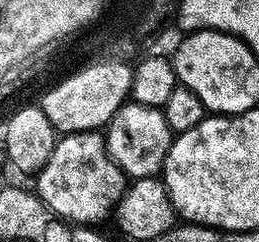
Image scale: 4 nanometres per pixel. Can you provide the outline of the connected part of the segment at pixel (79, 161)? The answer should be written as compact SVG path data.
M96 130L61 135L54 146L54 154L50 154L50 162L46 162L41 172L35 173L34 180L34 191L45 208L49 208L57 218L76 226L96 226L99 225L99 220L104 220L107 216L109 219L126 187L123 170L112 161L108 148L104 145L103 135Z

